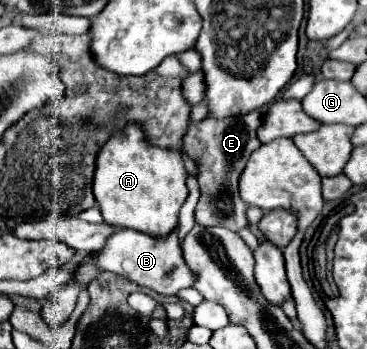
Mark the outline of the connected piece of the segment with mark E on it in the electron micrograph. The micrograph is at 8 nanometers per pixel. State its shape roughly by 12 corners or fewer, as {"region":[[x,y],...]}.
{"region":[[262,111],[190,123],[196,223],[240,231],[238,177],[262,145]]}

